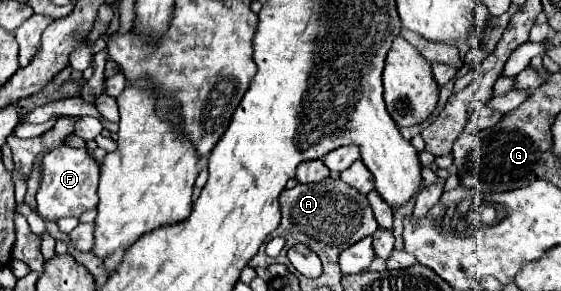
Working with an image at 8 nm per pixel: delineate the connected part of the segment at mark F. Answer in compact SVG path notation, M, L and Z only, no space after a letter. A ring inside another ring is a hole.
M67 144L57 146L43 158L43 174L37 188L37 214L49 222L65 216L81 216L85 210L97 206L99 166L85 148L71 148Z

